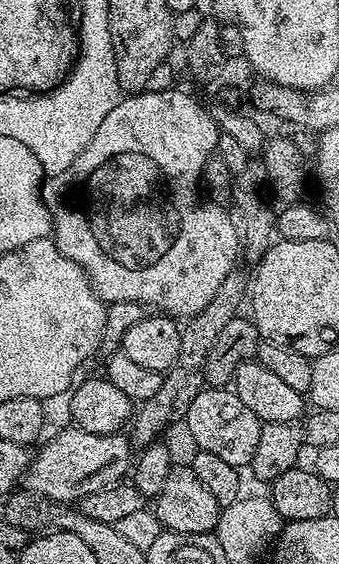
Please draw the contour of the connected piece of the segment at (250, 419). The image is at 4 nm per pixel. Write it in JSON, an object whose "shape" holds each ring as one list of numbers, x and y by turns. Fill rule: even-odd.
{"shape":[[204,387,189,405,185,418,187,433,196,441,199,449,210,451,225,463,236,467,250,466,253,451,257,451,257,438,261,436,263,422,241,399,231,387]]}

